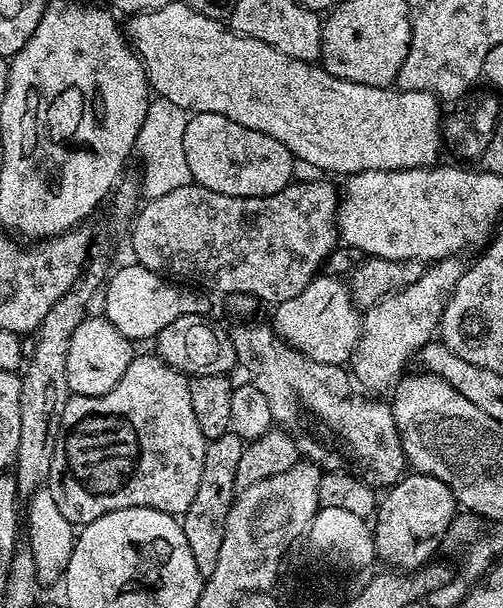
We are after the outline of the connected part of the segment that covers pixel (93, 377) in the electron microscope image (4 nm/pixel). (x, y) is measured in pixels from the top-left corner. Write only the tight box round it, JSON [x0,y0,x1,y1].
[67,315,135,396]

